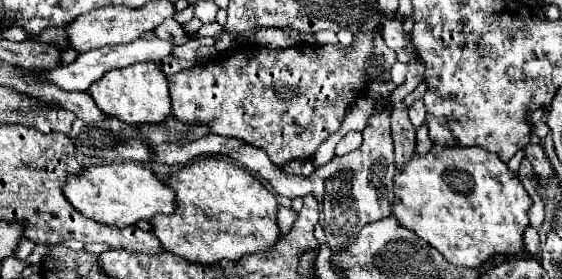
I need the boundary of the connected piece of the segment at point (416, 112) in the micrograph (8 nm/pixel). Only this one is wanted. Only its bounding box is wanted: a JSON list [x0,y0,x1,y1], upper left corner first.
[410,100,424,128]

